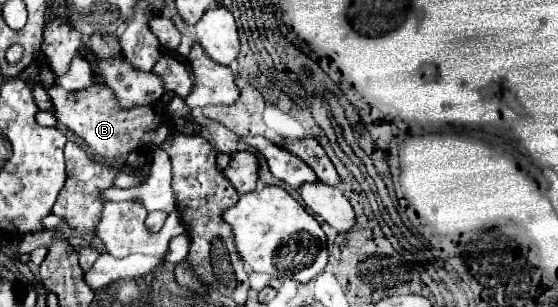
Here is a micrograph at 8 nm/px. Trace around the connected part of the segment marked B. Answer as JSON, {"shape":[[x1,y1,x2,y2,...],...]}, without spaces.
{"shape":[[60,85,48,89,50,101,54,105,54,115,70,131,84,139,84,143,104,159,126,157,138,149,158,149,170,135,168,125,152,107,138,107,122,111,114,101,114,93,106,85,90,85,84,91,66,91]]}

